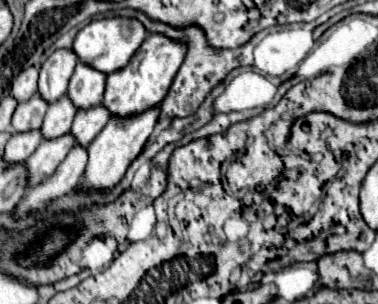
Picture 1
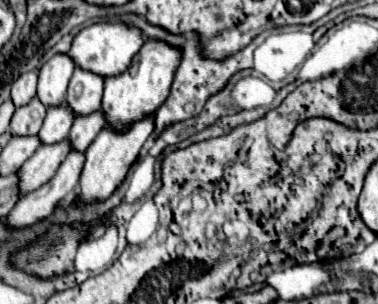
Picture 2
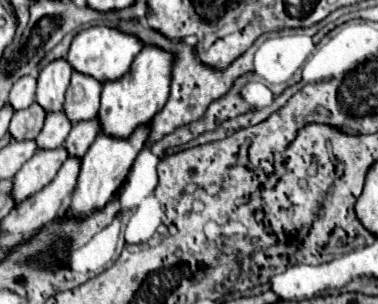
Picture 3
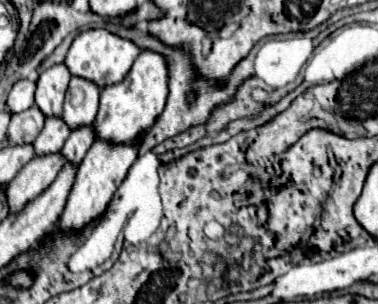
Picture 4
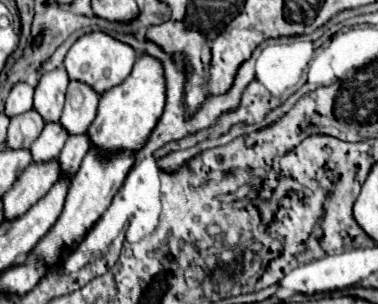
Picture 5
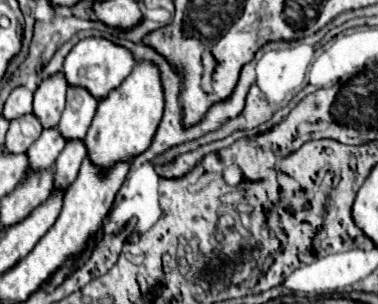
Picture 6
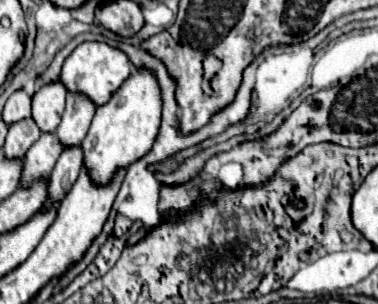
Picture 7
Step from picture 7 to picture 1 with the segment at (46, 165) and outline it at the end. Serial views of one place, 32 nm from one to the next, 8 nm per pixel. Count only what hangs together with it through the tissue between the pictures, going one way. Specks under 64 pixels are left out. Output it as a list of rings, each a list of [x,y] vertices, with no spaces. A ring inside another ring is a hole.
[[[64,96],[64,100],[60,100],[60,104],[50,104],[48,112],[44,116],[44,124],[40,128],[42,136],[46,140],[54,140],[58,136],[68,134],[74,114],[76,114],[76,110],[72,108],[72,104],[68,104],[68,96]]]

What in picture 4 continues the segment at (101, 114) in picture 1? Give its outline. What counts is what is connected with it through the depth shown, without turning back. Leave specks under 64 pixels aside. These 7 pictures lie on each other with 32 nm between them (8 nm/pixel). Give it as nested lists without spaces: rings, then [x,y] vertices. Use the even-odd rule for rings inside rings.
[[[92,126],[84,128],[84,132],[70,132],[70,136],[62,148],[64,162],[78,166],[90,146],[92,146]]]

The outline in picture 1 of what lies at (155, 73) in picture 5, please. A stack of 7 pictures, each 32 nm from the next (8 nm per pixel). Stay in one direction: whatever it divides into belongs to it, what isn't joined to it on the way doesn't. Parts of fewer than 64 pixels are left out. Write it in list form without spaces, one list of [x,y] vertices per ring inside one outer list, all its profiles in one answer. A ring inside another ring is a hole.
[[[150,34],[138,48],[136,56],[132,56],[128,68],[124,68],[124,72],[112,72],[112,76],[106,78],[106,92],[102,100],[104,108],[116,118],[130,118],[154,108],[166,98],[168,88],[180,68],[180,60],[184,60],[182,42],[174,42],[160,34]]]

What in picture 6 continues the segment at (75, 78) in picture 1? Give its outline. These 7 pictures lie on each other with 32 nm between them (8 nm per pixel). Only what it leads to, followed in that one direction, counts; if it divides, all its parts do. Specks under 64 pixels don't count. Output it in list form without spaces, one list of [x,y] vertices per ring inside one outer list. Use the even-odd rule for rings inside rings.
[[[68,88],[66,108],[62,112],[62,120],[58,124],[58,132],[66,142],[82,140],[88,132],[92,116],[96,112],[98,102],[84,92],[84,88]]]

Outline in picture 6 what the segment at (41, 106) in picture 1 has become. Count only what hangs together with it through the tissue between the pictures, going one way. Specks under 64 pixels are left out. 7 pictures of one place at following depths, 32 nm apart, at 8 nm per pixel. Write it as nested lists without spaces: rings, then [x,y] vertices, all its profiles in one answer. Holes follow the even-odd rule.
[[[28,114],[28,116],[22,116],[20,120],[12,120],[12,124],[8,128],[4,152],[8,152],[8,154],[26,152],[40,134],[42,134],[42,128],[40,128],[40,124],[36,124],[36,116]]]

